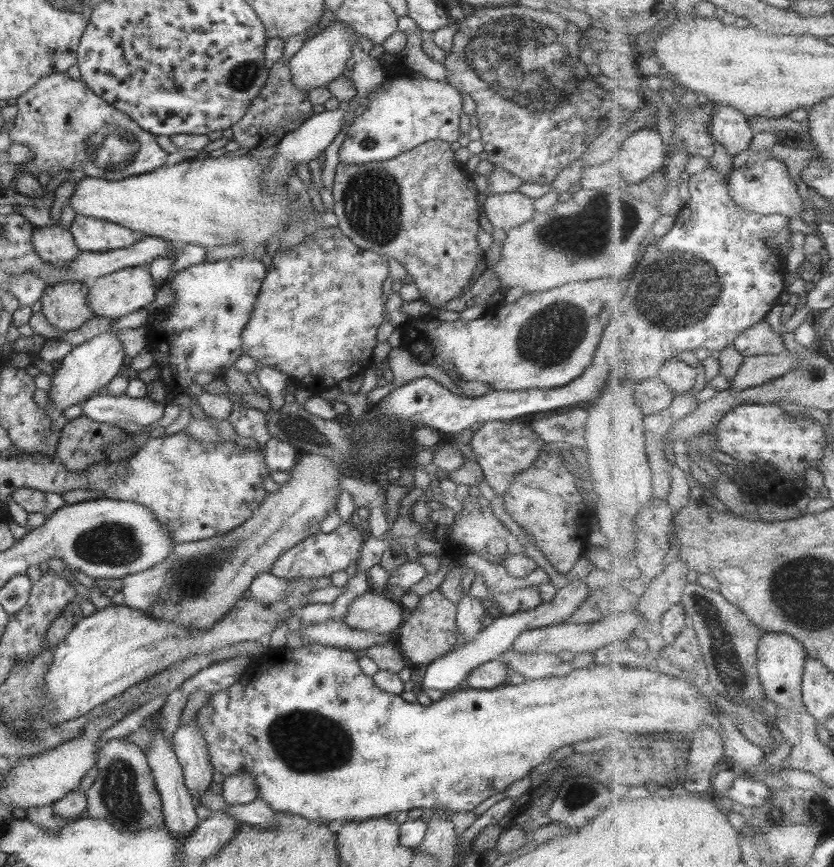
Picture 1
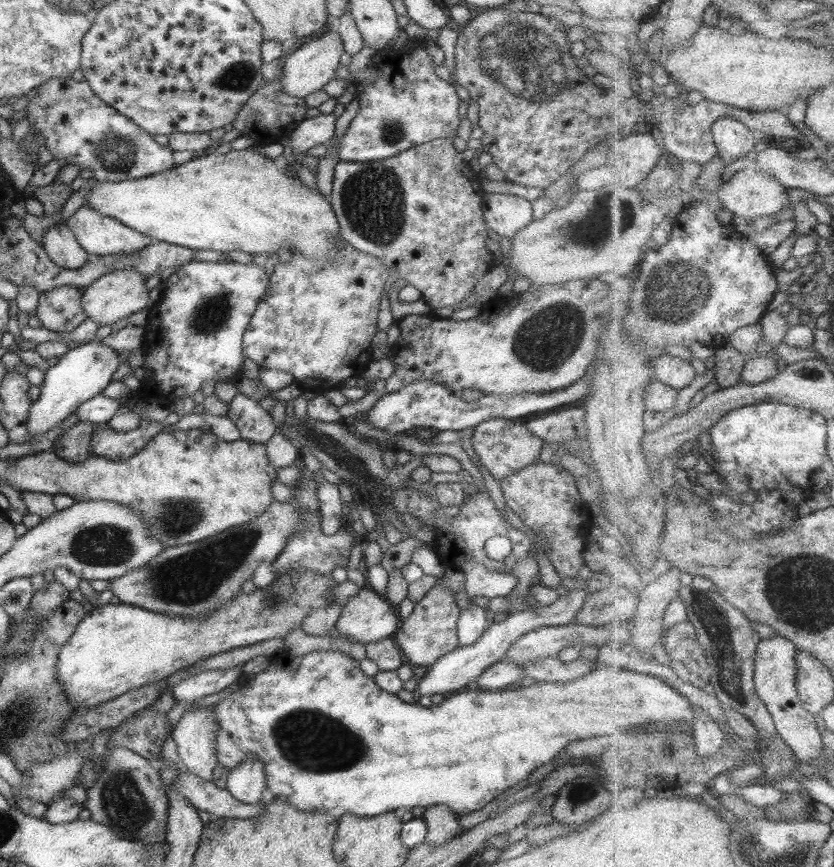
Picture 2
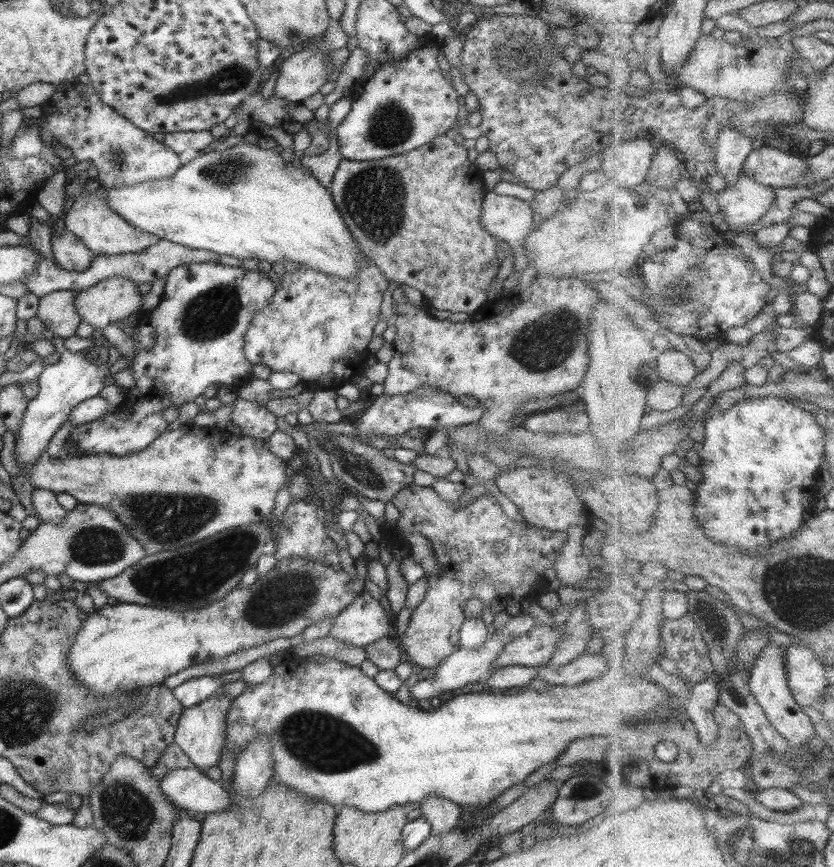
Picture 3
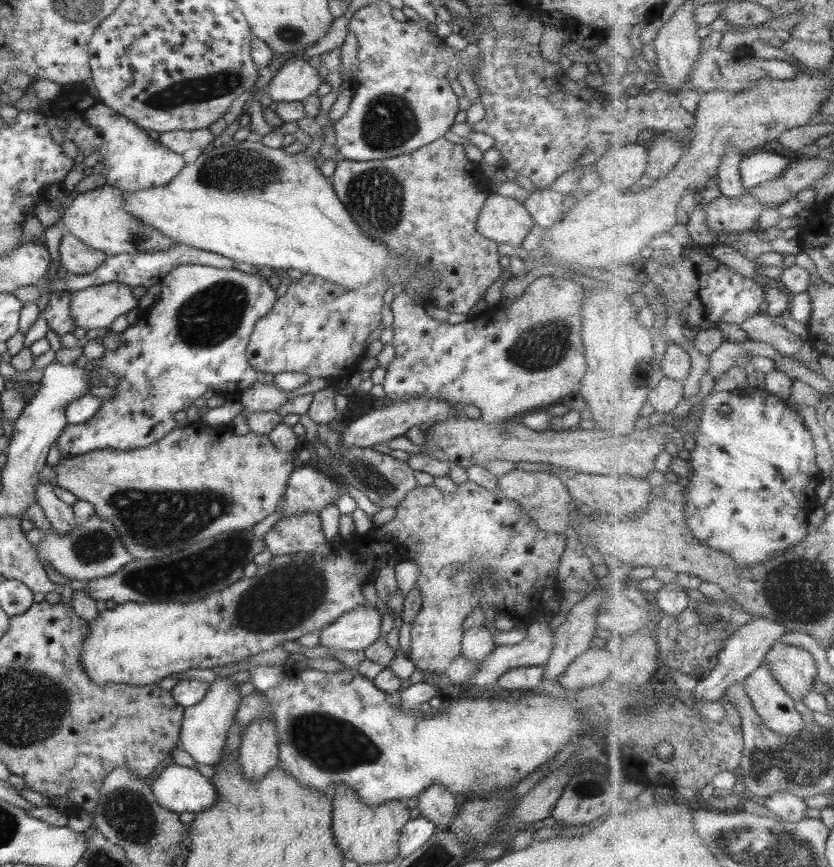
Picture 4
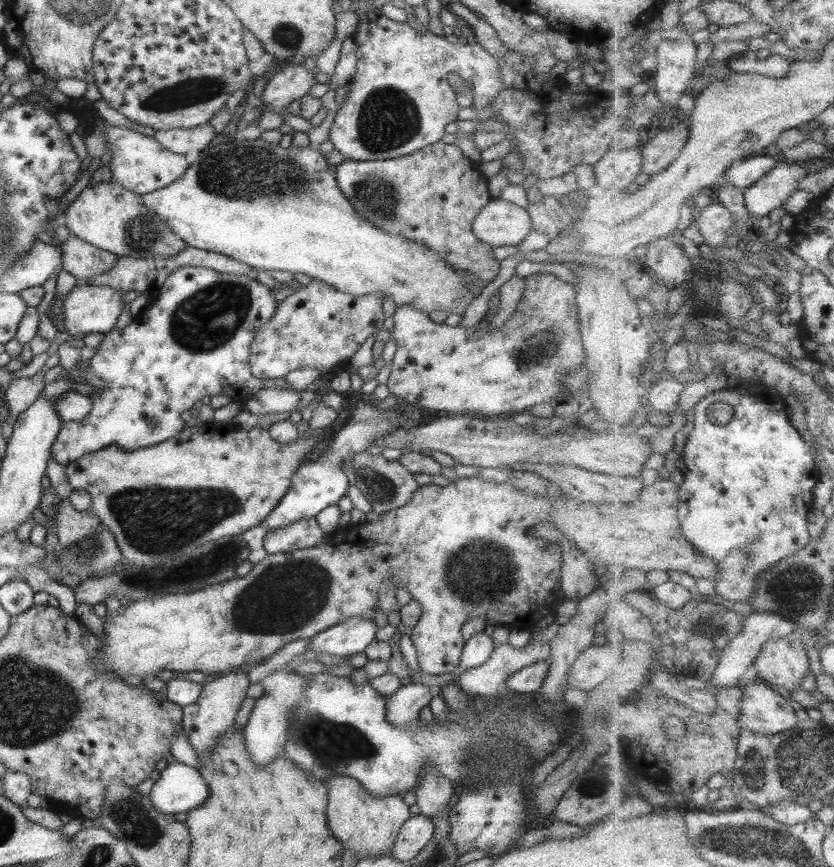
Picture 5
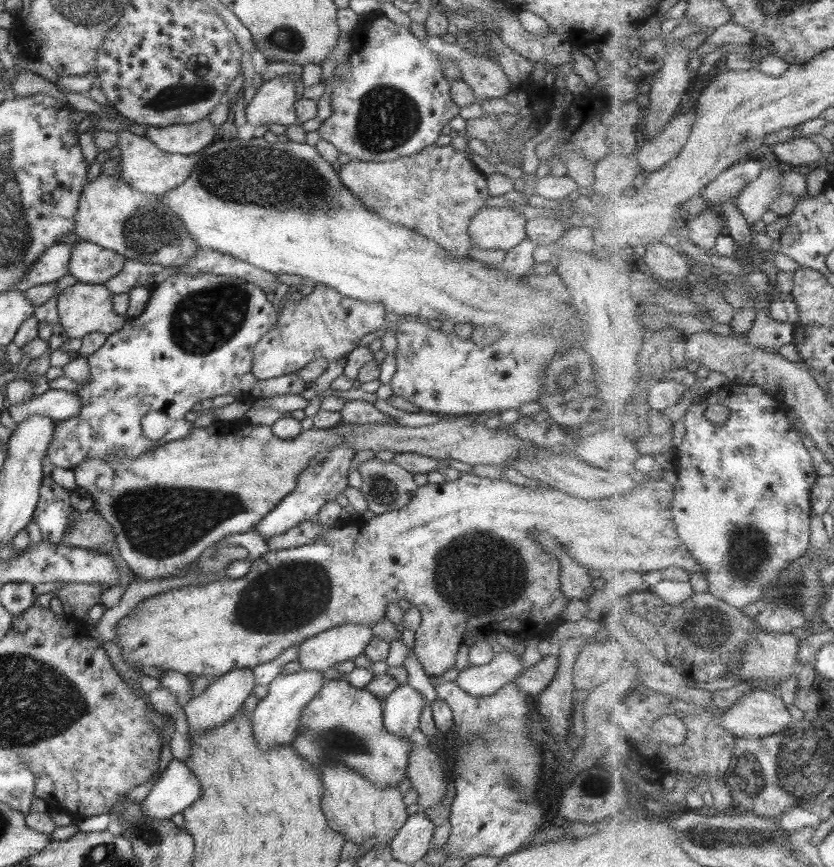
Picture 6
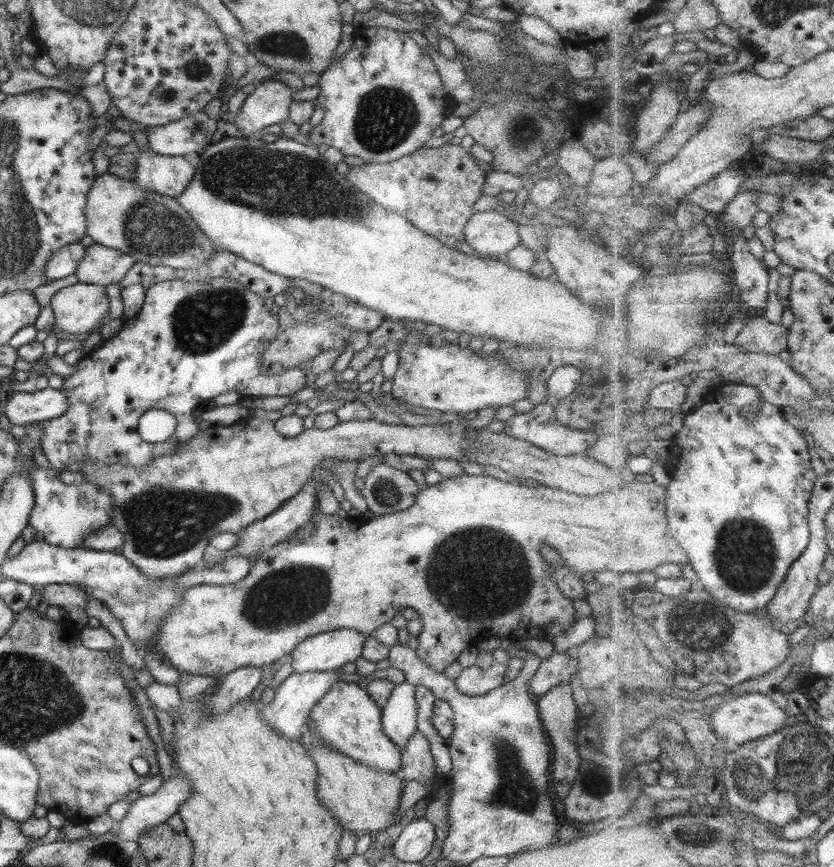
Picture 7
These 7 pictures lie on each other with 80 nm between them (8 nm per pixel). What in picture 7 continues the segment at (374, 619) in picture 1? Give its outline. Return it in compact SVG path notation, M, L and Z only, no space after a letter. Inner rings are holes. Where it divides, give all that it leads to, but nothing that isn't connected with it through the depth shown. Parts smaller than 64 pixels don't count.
M345 628L306 637L287 656L292 675L339 669L360 656L365 635Z

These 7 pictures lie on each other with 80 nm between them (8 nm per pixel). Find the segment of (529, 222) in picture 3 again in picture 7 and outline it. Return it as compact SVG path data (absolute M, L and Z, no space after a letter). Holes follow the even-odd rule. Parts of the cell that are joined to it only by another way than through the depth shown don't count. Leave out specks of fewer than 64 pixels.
M497 211L473 212L463 227L463 244L483 256L506 256L519 245L519 226Z

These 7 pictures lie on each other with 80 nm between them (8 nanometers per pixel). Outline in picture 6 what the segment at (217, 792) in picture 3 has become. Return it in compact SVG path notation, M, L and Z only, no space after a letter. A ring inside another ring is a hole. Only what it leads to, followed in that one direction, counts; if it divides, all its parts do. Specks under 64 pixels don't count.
M173 757L155 777L151 790L140 802L140 811L149 818L169 819L185 810L199 793L197 778L183 762Z

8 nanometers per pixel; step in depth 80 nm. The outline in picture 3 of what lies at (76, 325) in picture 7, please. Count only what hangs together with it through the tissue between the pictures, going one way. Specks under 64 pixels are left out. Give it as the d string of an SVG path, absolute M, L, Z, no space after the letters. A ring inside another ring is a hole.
M120 276L106 278L89 288L76 291L74 296L76 313L80 316L81 322L89 324L94 329L105 328L109 324L121 321L133 312L141 312L141 294L137 292L136 287L137 284Z

